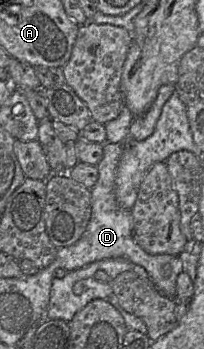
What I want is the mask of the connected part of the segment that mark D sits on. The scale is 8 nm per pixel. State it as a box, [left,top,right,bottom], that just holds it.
[54,141,183,298]

